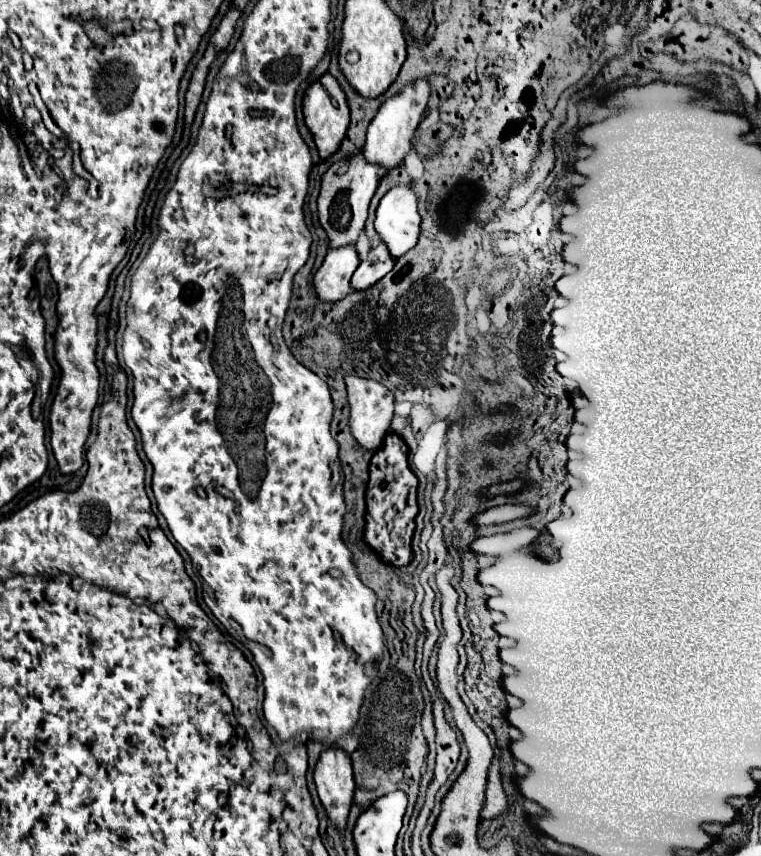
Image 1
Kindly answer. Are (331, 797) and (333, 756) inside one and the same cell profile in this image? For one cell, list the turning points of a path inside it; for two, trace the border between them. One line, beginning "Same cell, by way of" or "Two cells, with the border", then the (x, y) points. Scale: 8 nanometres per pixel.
Same cell, by way of (333, 776)

